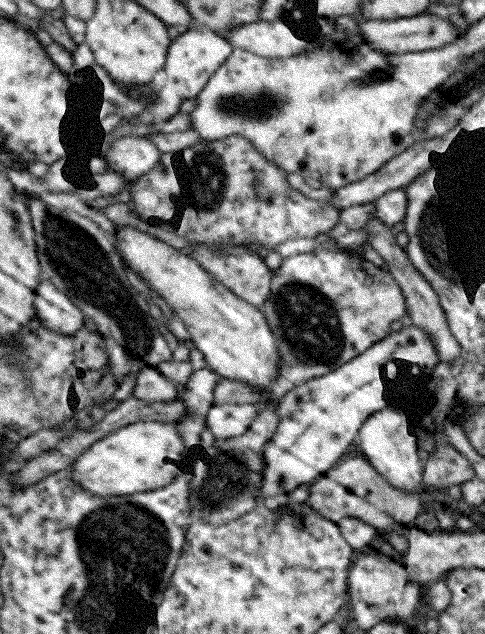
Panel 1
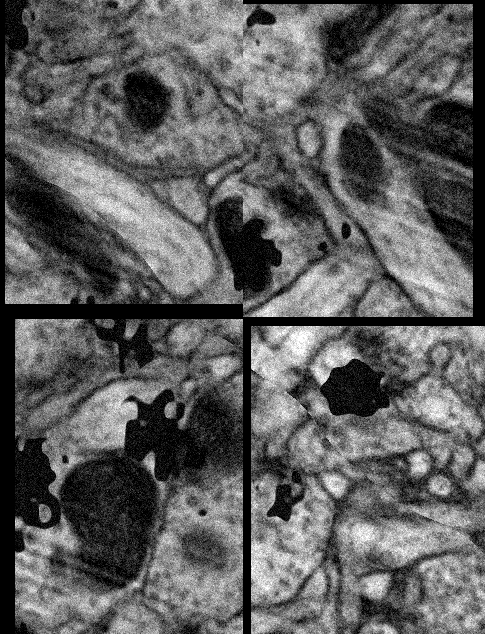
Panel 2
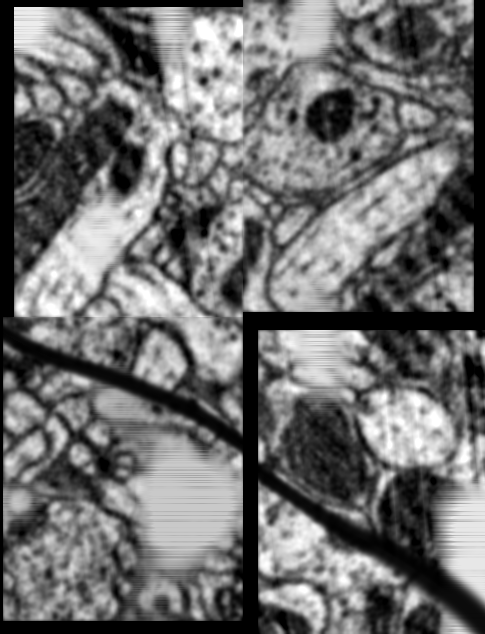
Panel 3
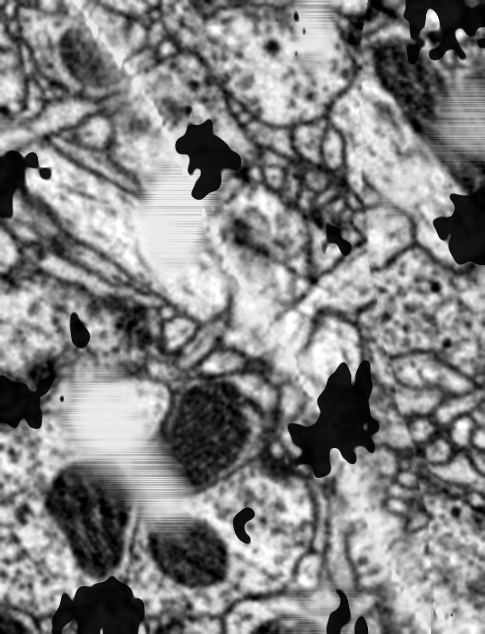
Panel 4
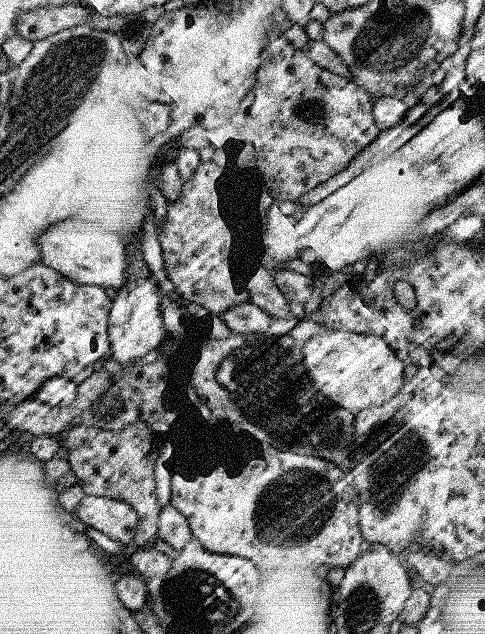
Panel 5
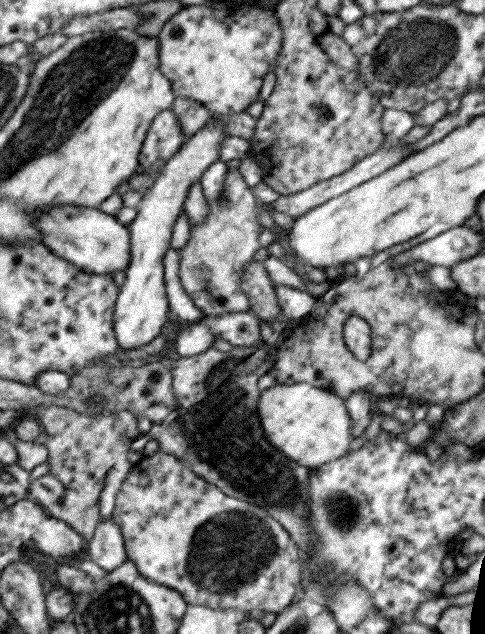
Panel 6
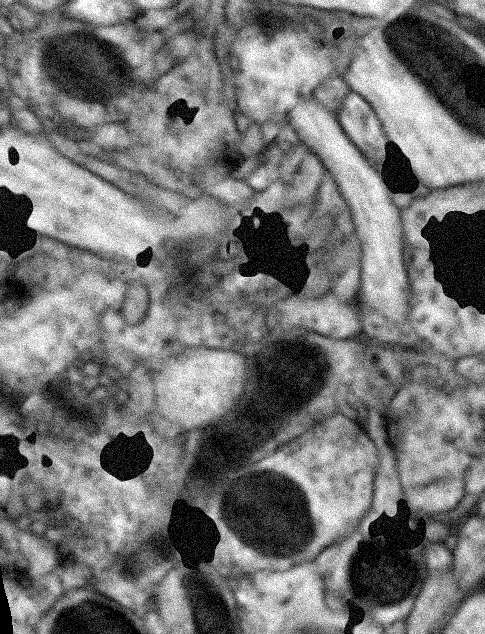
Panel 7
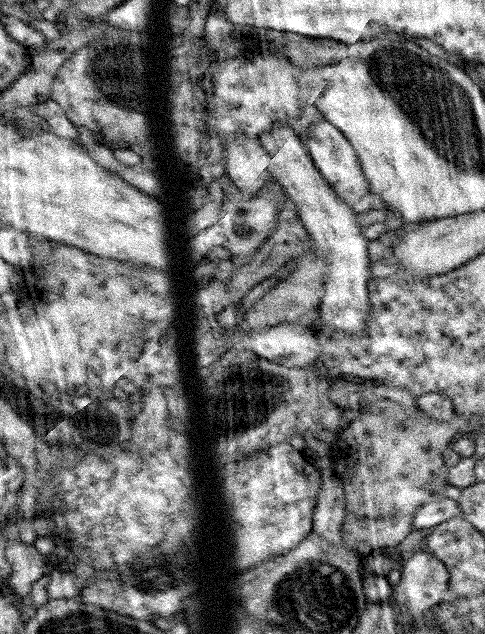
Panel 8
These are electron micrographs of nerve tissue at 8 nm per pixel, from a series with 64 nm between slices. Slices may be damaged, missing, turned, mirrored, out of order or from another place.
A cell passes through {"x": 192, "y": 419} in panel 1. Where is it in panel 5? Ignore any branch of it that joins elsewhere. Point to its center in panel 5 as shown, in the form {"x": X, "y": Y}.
{"x": 295, "y": 288}

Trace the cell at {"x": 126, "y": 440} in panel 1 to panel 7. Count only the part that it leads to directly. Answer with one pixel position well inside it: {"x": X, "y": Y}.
{"x": 202, "y": 386}

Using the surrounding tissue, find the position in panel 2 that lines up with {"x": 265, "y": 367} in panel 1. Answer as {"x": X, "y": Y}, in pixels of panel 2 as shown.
{"x": 209, "y": 286}

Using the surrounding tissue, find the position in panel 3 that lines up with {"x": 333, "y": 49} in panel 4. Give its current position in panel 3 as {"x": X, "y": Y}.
{"x": 181, "y": 64}

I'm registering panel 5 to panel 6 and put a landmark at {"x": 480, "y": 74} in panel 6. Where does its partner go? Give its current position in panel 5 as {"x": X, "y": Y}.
{"x": 455, "y": 51}

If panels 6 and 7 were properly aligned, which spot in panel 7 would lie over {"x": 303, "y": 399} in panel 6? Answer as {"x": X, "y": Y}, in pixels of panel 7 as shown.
{"x": 190, "y": 362}

